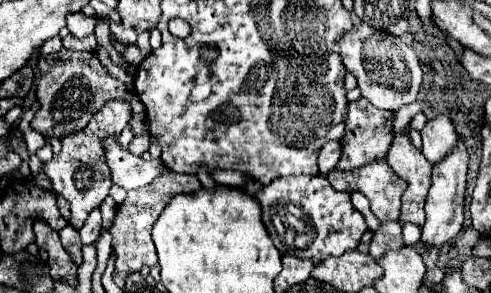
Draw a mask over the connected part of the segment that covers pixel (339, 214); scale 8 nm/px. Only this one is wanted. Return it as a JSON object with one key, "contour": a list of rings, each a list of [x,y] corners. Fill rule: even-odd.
{"contour":[[[317,174],[317,176],[289,176],[289,178],[277,178],[273,180],[271,184],[267,184],[259,194],[257,194],[257,200],[261,202],[261,208],[263,208],[263,222],[269,230],[269,236],[275,244],[275,248],[281,252],[281,254],[293,254],[293,248],[289,248],[285,242],[281,242],[279,234],[275,232],[275,226],[273,226],[273,208],[277,204],[281,206],[287,206],[287,202],[293,202],[295,206],[301,208],[301,212],[313,222],[313,228],[317,232],[317,238],[313,240],[311,248],[305,248],[303,250],[303,256],[305,258],[311,258],[313,262],[321,262],[329,256],[341,256],[347,248],[357,248],[359,246],[359,240],[361,236],[365,234],[367,230],[367,224],[365,224],[365,218],[361,216],[361,212],[357,212],[351,204],[351,198],[347,192],[337,192],[329,186],[327,178]]]}

